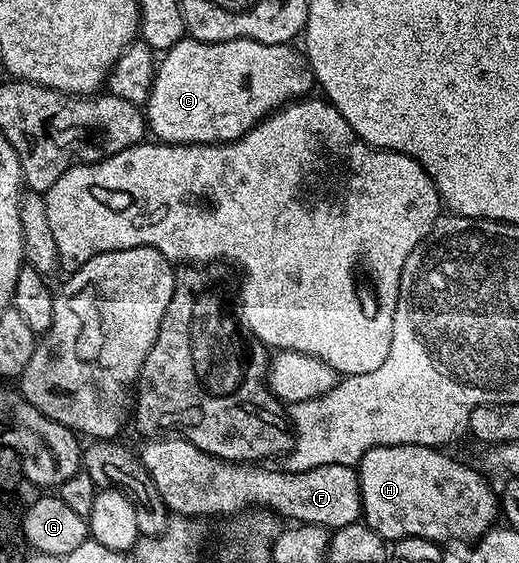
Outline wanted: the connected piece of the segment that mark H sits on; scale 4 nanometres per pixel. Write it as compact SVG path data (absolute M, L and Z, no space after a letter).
M380 445L361 456L361 512L365 524L392 543L404 537L422 537L438 543L473 543L499 521L499 497L477 469L448 457L432 445Z

